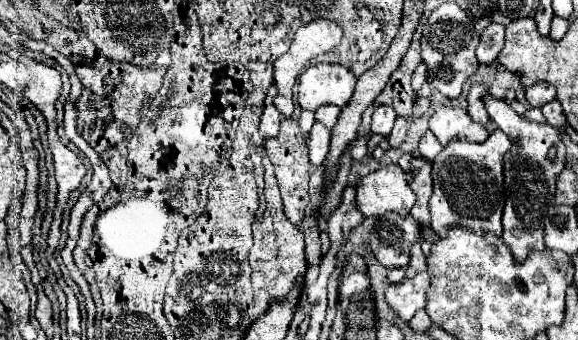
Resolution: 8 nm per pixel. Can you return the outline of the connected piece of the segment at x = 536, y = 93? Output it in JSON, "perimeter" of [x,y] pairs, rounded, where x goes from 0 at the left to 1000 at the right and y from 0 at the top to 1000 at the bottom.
{"perimeter":[[[931,241],[927,253],[910,265],[910,294],[913,294],[917,312],[931,312],[934,318],[934,312],[955,300],[958,288],[962,288],[962,265],[958,265],[958,253],[952,253],[945,241]]]}

